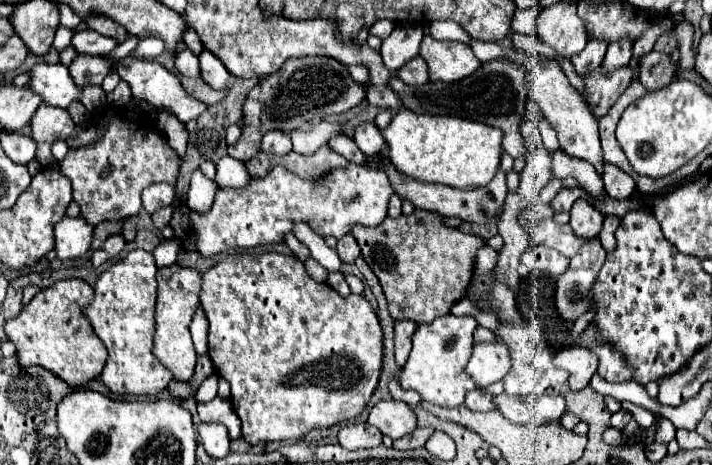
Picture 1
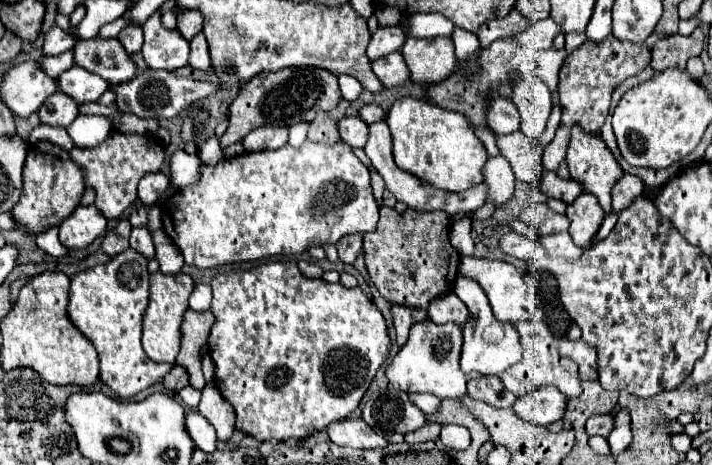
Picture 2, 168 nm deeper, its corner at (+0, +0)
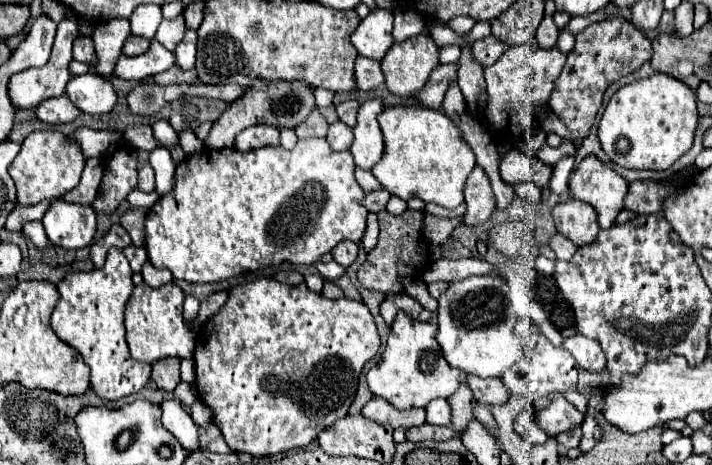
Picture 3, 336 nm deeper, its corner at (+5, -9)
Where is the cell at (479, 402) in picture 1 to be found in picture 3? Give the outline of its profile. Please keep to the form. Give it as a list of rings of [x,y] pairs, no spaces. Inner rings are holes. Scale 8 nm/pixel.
[[[468,375],[466,383],[472,389],[474,399],[482,405],[504,405],[508,401],[508,393],[500,379],[480,379],[480,377]]]

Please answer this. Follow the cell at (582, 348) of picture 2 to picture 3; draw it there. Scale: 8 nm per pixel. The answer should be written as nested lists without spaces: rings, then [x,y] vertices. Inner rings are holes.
[[[574,335],[564,339],[562,349],[570,351],[572,357],[576,359],[576,363],[590,373],[602,373],[606,367],[606,357],[600,349],[600,345],[594,339],[582,337],[582,335]]]

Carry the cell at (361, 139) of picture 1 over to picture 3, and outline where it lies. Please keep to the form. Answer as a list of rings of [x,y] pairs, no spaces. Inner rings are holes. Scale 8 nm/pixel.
[[[336,121],[330,125],[326,139],[334,151],[348,151],[352,145],[352,129],[346,123]]]

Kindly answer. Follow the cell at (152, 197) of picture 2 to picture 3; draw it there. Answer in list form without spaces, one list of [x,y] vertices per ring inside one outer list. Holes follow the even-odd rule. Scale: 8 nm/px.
[[[142,165],[138,171],[138,189],[142,193],[152,193],[156,189],[156,181],[154,181],[154,169],[150,165]]]

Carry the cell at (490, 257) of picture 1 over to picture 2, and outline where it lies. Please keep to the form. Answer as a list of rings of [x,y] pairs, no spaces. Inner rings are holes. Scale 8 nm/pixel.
[[[459,276],[455,280],[455,286],[453,286],[455,294],[463,300],[463,304],[469,308],[469,314],[471,314],[471,320],[467,320],[461,330],[463,330],[463,346],[461,346],[461,368],[465,372],[479,372],[479,374],[491,374],[491,376],[497,376],[501,374],[503,370],[507,370],[509,366],[517,364],[521,358],[523,358],[523,348],[521,348],[521,342],[519,342],[519,334],[517,330],[513,328],[513,324],[509,322],[499,322],[491,310],[491,304],[483,292],[483,288],[475,282],[475,280],[469,280],[469,278],[463,278]]]

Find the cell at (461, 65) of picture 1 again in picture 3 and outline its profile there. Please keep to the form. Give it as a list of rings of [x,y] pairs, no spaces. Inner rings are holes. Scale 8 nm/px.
[[[420,33],[404,43],[394,43],[382,59],[386,87],[394,95],[412,97],[428,83],[432,69],[438,65],[440,49],[428,35]]]

